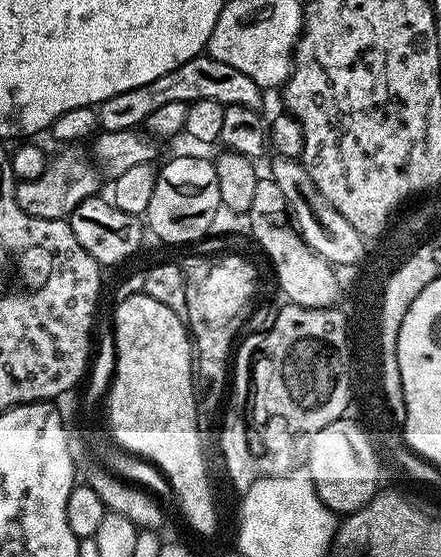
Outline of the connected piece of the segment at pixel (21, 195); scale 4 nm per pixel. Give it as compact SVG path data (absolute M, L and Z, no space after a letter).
M64 147L57 157L53 156L49 160L46 171L38 175L38 179L33 181L21 181L16 187L16 198L26 211L35 217L58 221L67 218L69 214L78 207L80 203L88 197L97 196L100 185L101 170L95 160L84 149L80 147Z

